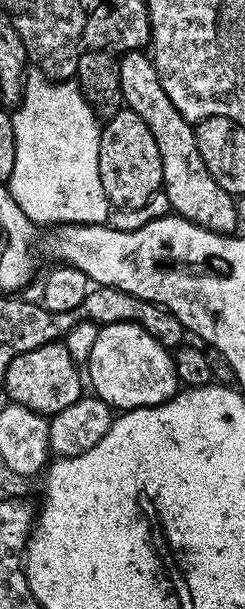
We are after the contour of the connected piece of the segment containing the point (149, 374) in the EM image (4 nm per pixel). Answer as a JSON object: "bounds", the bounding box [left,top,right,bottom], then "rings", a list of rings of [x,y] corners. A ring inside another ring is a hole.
{"bounds":[85,323,181,412],"rings":[[[109,323],[100,326],[97,341],[89,353],[85,364],[85,375],[89,380],[89,387],[93,390],[94,398],[105,401],[111,408],[120,412],[132,411],[138,407],[155,407],[165,403],[180,390],[181,384],[175,372],[175,361],[172,352],[163,347],[145,329],[136,323]]]}

